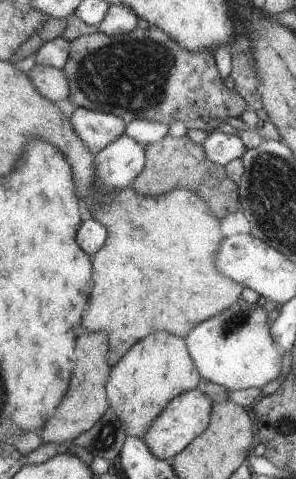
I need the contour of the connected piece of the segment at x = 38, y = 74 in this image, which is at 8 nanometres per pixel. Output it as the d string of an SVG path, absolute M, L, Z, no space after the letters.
M35 64L27 75L37 91L49 101L59 101L69 95L68 81L62 69Z

